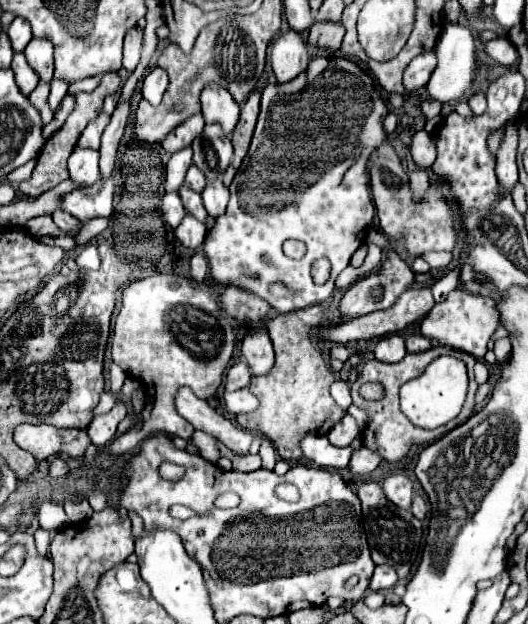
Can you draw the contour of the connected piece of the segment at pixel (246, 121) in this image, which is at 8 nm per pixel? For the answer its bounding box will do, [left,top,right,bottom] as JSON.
[224,92,260,186]

